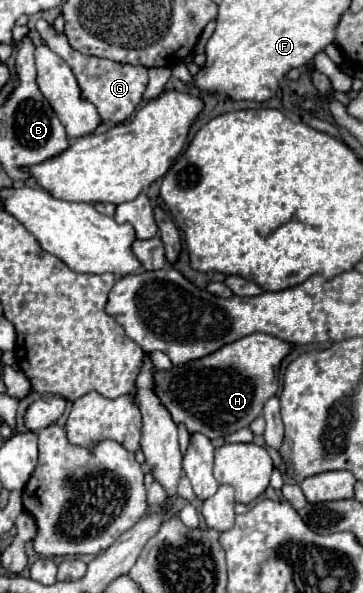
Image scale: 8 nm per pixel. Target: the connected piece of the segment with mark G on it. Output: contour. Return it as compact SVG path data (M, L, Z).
M45 19L37 21L37 31L39 35L45 39L45 43L49 45L49 49L53 53L57 53L75 73L79 89L81 89L81 97L89 103L95 105L101 123L107 125L119 125L123 121L127 121L131 117L131 113L137 109L137 105L143 99L143 93L147 89L147 69L139 67L139 65L121 65L109 59L99 59L99 57L87 57L77 53L69 41L65 33L57 33L53 25L49 25Z

